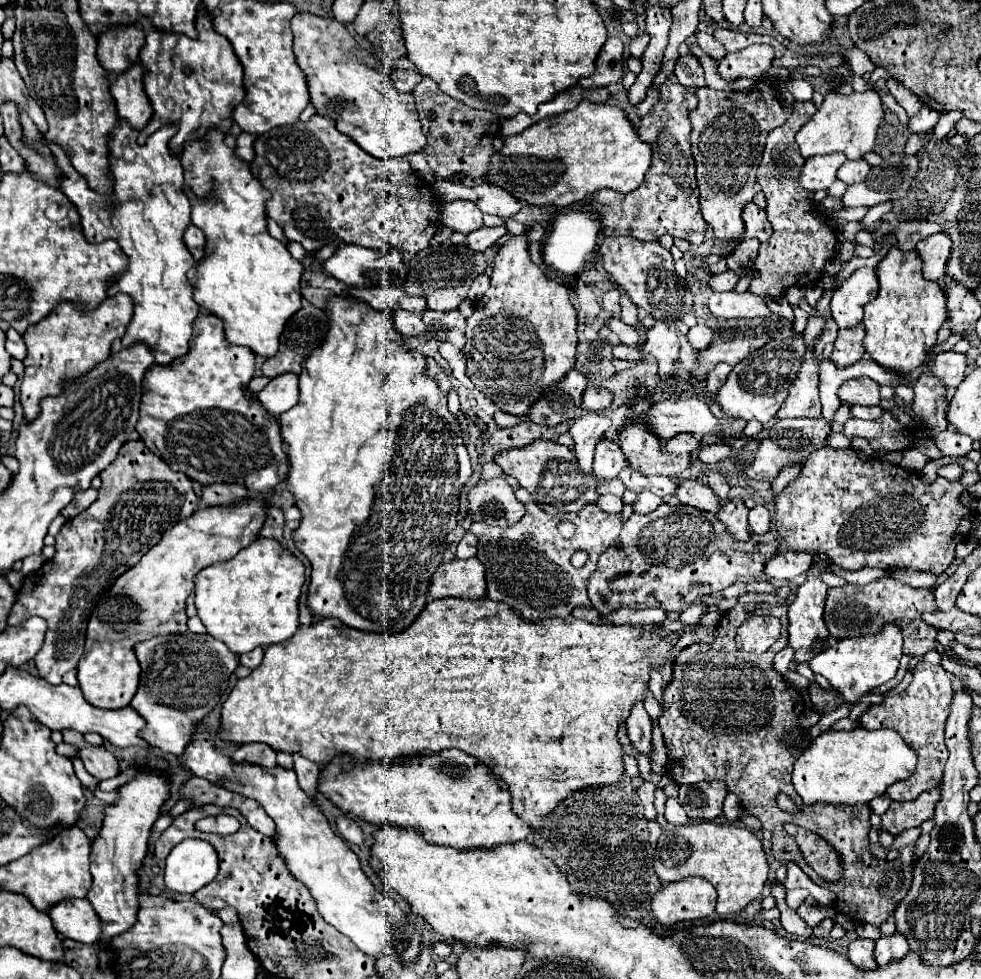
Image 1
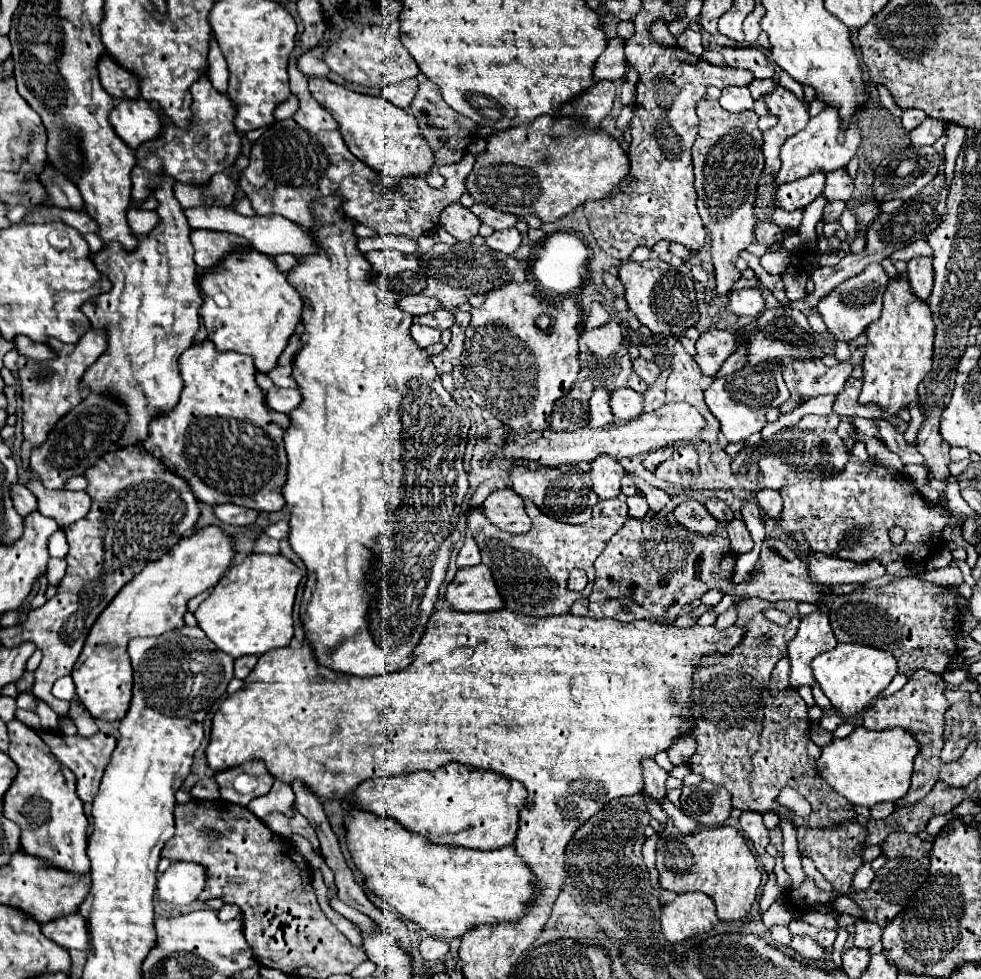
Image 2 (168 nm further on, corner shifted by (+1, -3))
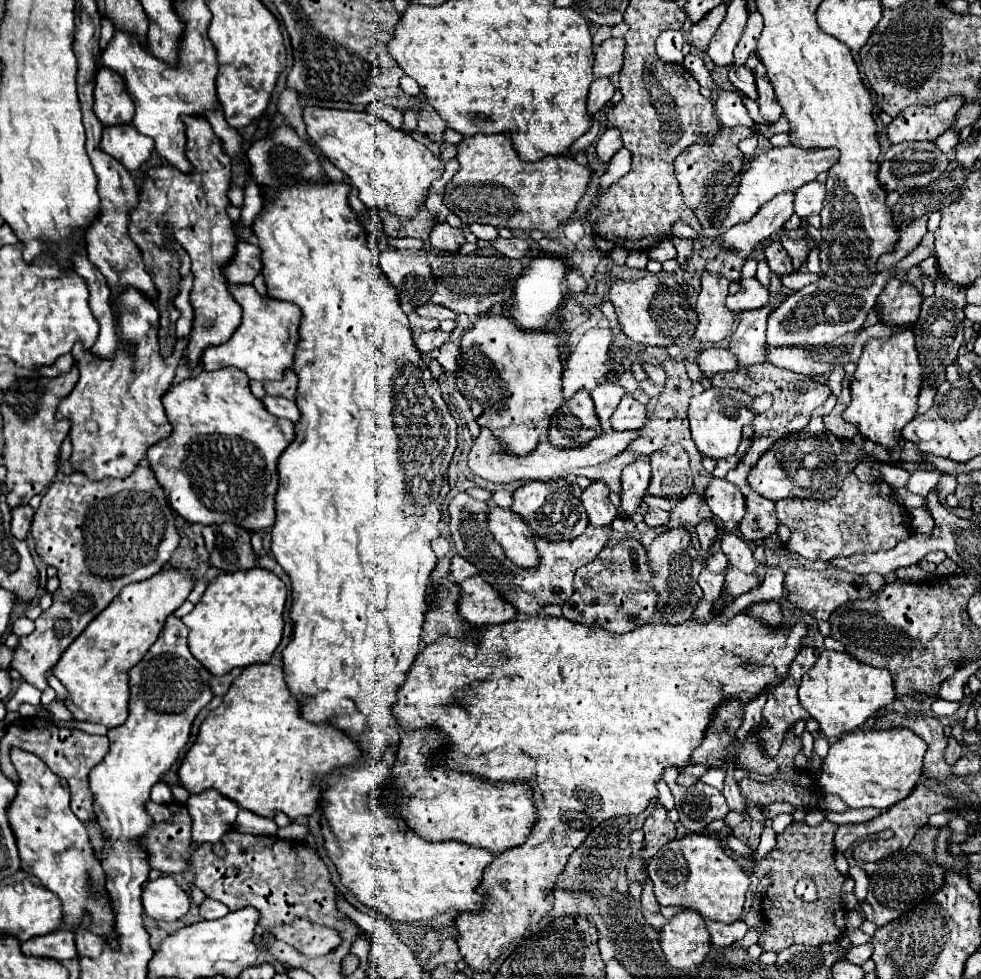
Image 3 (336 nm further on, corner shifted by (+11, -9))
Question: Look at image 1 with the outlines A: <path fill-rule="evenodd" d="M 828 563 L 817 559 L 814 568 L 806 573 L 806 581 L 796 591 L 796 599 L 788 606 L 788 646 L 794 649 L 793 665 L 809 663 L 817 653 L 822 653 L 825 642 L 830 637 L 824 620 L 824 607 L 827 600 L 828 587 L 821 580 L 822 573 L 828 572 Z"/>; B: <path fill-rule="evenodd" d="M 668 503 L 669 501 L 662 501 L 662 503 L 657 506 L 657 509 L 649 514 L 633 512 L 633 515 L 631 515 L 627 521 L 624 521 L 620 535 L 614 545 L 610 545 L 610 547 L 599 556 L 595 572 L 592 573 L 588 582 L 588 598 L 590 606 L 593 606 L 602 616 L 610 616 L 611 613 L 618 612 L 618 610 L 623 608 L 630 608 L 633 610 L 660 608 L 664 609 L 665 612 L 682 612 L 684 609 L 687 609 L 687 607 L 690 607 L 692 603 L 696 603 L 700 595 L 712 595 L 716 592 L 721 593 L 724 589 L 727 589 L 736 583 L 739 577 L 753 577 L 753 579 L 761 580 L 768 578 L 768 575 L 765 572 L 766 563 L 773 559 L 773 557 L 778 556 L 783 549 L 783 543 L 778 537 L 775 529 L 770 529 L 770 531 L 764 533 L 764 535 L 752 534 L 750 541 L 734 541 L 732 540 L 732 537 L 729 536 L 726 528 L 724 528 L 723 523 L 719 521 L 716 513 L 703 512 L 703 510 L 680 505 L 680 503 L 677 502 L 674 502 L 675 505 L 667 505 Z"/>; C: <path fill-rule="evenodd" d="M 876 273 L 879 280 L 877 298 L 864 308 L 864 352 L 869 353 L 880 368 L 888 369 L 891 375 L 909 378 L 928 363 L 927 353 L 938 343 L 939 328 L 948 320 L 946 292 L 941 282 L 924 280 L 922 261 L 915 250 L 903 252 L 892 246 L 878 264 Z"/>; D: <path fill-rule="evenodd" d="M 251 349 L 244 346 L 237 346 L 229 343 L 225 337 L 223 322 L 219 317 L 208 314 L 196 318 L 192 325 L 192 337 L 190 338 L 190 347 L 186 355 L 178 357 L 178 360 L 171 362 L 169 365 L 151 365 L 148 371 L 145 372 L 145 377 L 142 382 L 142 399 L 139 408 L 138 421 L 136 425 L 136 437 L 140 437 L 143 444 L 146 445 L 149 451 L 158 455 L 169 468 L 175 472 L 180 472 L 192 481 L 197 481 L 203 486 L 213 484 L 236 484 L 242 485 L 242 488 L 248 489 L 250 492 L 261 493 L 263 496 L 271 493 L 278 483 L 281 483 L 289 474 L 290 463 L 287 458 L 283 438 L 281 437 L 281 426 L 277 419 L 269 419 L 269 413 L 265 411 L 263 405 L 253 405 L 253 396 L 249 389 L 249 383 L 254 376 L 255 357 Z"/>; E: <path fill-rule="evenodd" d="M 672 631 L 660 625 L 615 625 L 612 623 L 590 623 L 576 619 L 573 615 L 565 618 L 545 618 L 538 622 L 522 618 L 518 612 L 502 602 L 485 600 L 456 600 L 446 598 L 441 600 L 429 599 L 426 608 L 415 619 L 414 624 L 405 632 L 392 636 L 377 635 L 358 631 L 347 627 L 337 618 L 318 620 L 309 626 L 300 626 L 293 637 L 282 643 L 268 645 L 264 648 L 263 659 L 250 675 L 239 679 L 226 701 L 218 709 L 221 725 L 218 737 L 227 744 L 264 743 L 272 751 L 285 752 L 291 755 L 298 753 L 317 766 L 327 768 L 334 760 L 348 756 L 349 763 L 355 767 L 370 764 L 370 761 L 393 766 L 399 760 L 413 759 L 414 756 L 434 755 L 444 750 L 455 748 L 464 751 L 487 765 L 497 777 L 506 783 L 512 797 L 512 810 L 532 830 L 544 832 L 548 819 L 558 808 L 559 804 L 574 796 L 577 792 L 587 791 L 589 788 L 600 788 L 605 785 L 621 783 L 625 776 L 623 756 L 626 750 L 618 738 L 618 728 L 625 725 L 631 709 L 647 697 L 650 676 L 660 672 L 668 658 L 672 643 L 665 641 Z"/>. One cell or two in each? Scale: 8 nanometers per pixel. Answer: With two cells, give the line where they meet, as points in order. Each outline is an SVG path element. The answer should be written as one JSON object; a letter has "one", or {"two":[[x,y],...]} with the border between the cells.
{"A":"one","B":"one","C":"one","D":"one","E":"one"}

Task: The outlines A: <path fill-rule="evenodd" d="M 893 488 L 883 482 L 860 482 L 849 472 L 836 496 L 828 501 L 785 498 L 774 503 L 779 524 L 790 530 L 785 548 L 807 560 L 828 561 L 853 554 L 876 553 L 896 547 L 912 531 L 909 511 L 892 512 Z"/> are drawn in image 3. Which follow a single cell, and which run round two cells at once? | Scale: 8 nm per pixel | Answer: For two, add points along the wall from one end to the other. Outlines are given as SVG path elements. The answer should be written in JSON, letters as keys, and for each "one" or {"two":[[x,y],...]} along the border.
{"A":"one"}

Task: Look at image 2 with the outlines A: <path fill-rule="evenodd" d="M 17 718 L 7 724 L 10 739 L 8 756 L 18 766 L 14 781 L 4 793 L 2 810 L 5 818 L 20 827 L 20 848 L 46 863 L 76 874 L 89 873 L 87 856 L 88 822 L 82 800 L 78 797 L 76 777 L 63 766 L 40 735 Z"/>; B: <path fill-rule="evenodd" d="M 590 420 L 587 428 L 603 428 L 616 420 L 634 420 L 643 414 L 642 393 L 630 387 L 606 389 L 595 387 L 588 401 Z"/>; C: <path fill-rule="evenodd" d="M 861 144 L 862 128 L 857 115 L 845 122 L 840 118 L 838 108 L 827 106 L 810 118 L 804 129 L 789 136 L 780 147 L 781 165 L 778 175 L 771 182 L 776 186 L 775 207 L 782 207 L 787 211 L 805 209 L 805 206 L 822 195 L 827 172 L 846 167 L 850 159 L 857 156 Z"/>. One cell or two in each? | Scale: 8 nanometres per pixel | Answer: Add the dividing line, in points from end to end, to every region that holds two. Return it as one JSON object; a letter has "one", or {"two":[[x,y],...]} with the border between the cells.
{"A":"one","B":{"two":[[610,390],[608,404],[615,418]]},"C":{"two":[[826,172],[816,170],[803,178],[776,186]]}}

